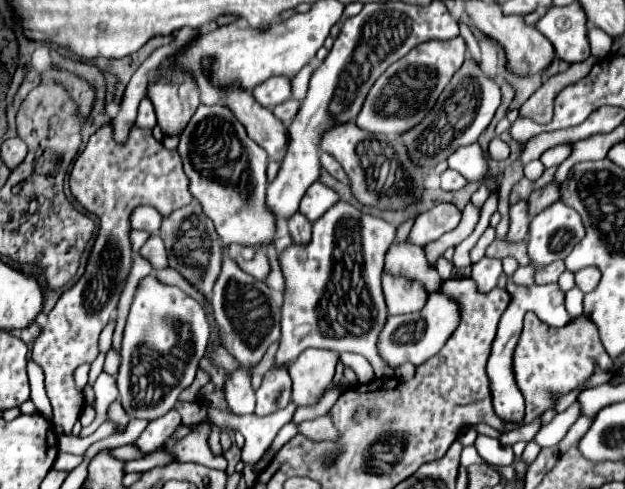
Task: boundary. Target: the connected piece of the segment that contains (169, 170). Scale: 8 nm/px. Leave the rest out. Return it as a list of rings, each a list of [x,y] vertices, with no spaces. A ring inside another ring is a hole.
[[[110,124],[102,126],[74,160],[70,170],[70,192],[86,212],[100,218],[100,230],[84,276],[60,296],[32,350],[32,360],[44,370],[46,376],[46,392],[54,408],[54,424],[60,424],[64,434],[72,434],[76,418],[84,406],[84,396],[76,390],[72,372],[80,364],[94,362],[98,356],[98,336],[112,318],[130,272],[134,258],[128,240],[130,210],[150,204],[162,216],[170,216],[174,210],[192,202],[188,178],[182,170],[178,152],[166,150],[160,142],[156,144],[152,130],[142,130],[136,126],[124,146],[114,142]]]

